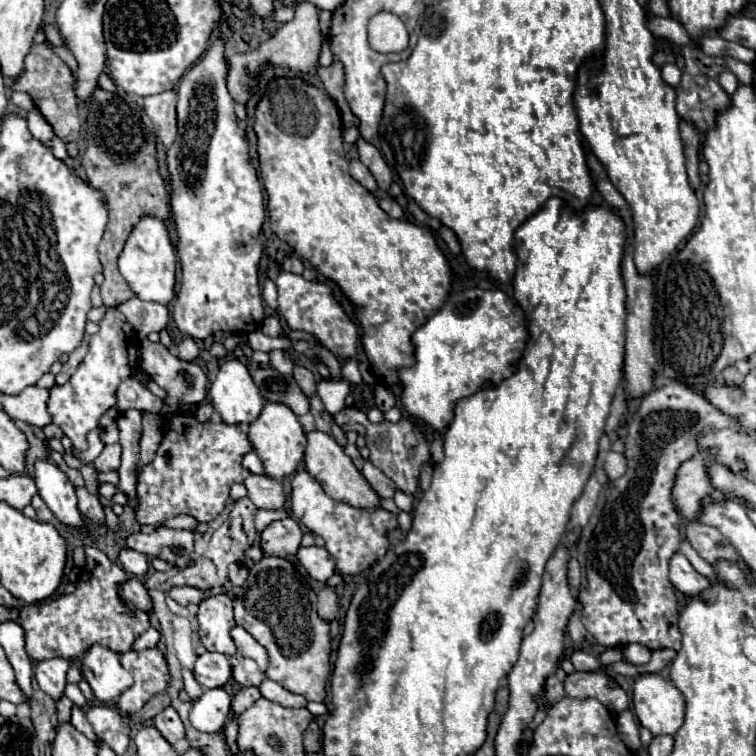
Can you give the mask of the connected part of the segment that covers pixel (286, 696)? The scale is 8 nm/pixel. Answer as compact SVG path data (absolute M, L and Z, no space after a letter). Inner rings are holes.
M264 678L260 684L260 692L266 700L278 702L278 704L286 704L288 708L300 708L306 706L306 698L304 696L294 696L292 692L286 692L280 684L274 684L270 678Z

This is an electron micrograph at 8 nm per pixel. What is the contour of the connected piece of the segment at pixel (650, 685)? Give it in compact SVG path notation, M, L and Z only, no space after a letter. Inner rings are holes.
M642 674L635 680L632 704L644 728L652 734L676 734L684 722L682 692L658 674Z

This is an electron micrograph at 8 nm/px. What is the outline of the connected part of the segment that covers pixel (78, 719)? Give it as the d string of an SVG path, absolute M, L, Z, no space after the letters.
M74 706L74 708L72 708L72 726L74 726L78 732L82 732L86 738L94 740L96 744L100 742L100 738L98 738L98 736L96 736L96 732L90 728L90 722L86 720L84 712L82 712L78 706Z

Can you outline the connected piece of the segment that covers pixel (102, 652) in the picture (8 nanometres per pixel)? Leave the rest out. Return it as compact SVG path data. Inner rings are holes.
M98 644L82 658L82 674L100 702L116 700L134 684L132 676L122 668L120 656Z

